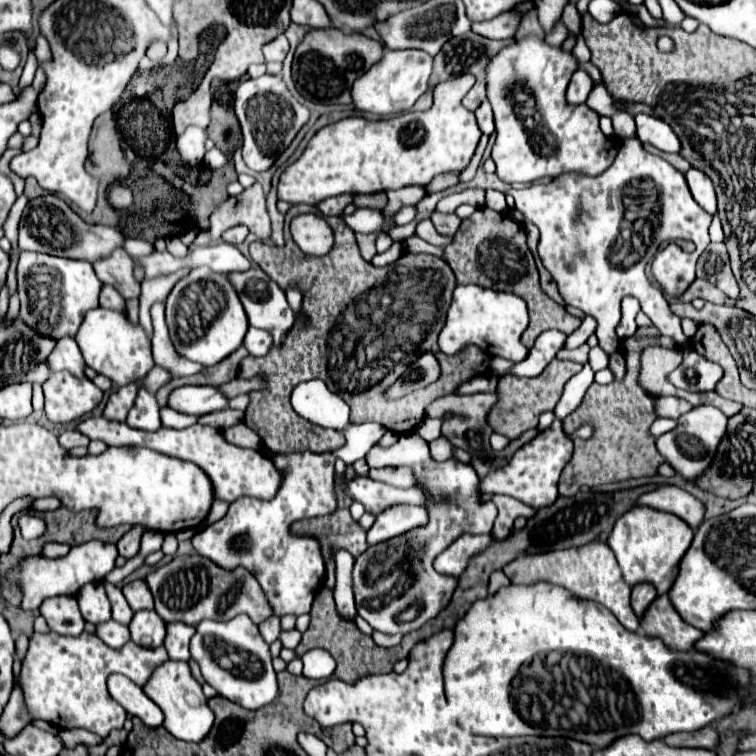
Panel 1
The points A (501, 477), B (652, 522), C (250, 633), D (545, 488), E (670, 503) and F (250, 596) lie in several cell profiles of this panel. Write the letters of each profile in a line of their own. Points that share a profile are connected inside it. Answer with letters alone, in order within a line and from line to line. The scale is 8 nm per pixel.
A D
B
C
E
F

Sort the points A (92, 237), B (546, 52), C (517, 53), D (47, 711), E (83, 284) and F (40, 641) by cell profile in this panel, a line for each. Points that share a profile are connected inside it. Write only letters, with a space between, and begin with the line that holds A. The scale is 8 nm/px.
A
B C
D F
E

